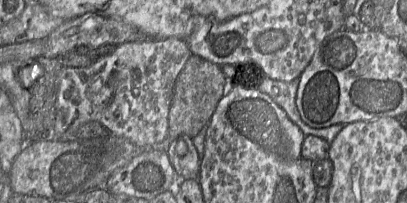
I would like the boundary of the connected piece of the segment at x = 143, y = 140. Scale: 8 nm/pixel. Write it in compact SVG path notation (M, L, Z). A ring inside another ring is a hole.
M170 37L162 40L144 39L125 42L88 67L64 67L61 71L56 99L55 139L61 139L70 128L97 121L111 133L125 137L139 147L151 147L162 142L169 132L169 110L175 81L192 56L186 40Z

